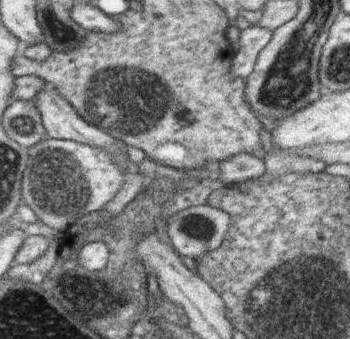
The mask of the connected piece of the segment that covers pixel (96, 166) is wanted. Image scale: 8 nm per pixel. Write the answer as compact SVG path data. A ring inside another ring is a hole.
M47 137L29 149L30 161L22 176L21 198L37 214L38 222L51 229L66 230L79 217L102 212L103 206L112 201L125 182L124 172L103 148ZM78 146L82 152L78 152L76 160L74 154L68 152L76 152ZM84 146L88 148L84 150Z

